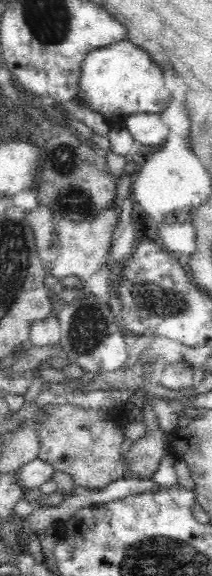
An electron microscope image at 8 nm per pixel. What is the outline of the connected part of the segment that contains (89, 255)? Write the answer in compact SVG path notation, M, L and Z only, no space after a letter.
M38 207L34 213L25 215L25 219L32 225L31 234L36 235L37 253L42 260L44 271L52 277L66 277L76 275L82 281L88 281L88 277L100 269L102 261L106 261L110 235L116 227L118 213L116 207L98 211L96 217L92 216L82 222L74 222L74 219L66 219L63 215L50 213L49 207Z

